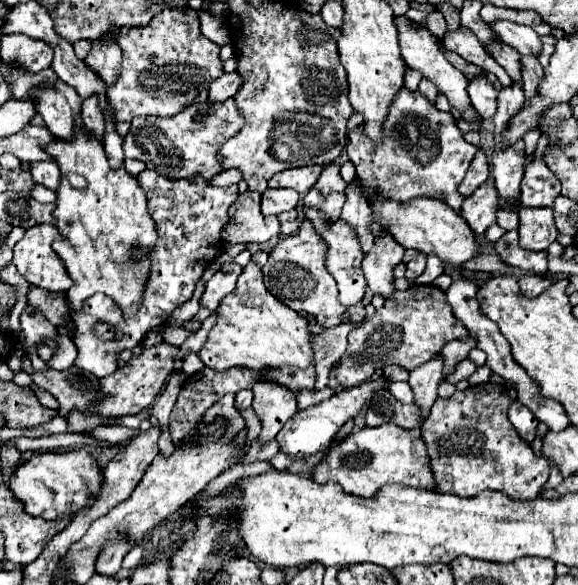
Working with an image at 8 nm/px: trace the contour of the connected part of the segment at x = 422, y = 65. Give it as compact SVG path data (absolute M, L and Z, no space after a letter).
M396 16L396 26L398 26L398 32L400 32L400 44L402 44L402 58L406 60L406 64L414 70L418 70L424 78L428 78L430 82L434 82L438 86L438 90L448 98L450 106L454 110L460 112L460 116L466 120L466 122L480 122L482 118L478 116L478 112L474 112L474 106L470 104L470 96L466 92L468 88L468 80L466 76L462 76L462 72L458 68L454 68L444 52L442 52L442 40L436 38L426 26L422 24L416 24L412 22L410 18L406 16Z

